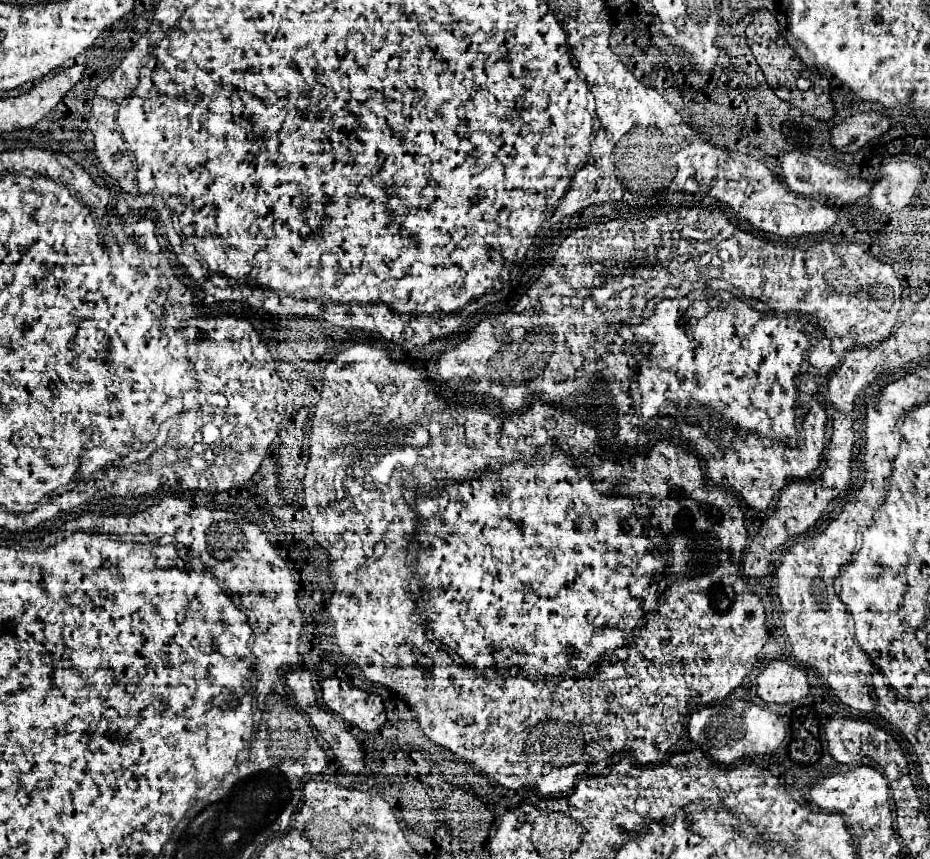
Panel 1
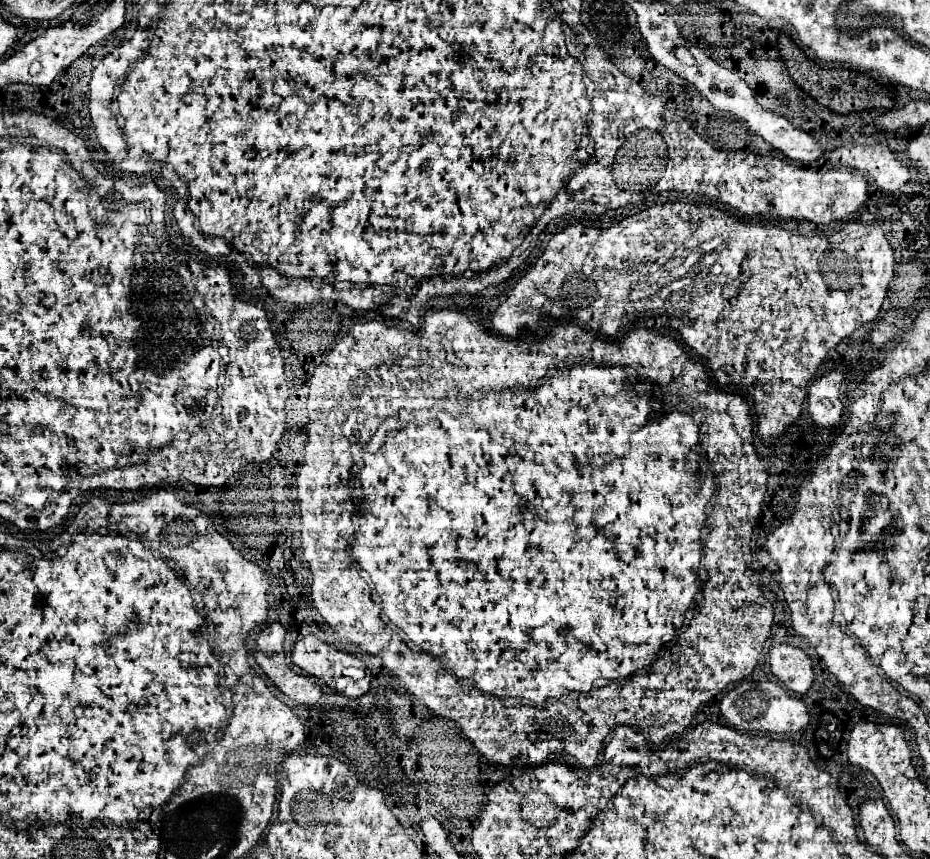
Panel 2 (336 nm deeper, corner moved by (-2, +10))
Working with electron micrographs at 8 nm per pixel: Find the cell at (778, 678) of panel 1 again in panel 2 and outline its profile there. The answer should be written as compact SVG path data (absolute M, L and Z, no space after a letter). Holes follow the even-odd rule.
M779 644L773 646L769 652L771 658L771 672L777 680L795 694L805 694L813 684L813 664L811 658L795 646Z

